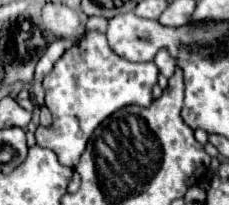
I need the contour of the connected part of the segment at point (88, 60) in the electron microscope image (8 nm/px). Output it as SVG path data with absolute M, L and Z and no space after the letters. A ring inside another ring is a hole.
M90 30L72 44L60 60L56 60L50 74L44 76L42 86L46 90L46 106L54 118L52 128L40 126L36 130L36 142L42 148L50 148L60 164L74 168L86 148L88 138L92 132L116 110L138 104L148 106L152 104L152 88L158 82L158 68L156 64L136 64L124 60L112 52L106 42L106 36L98 30Z

